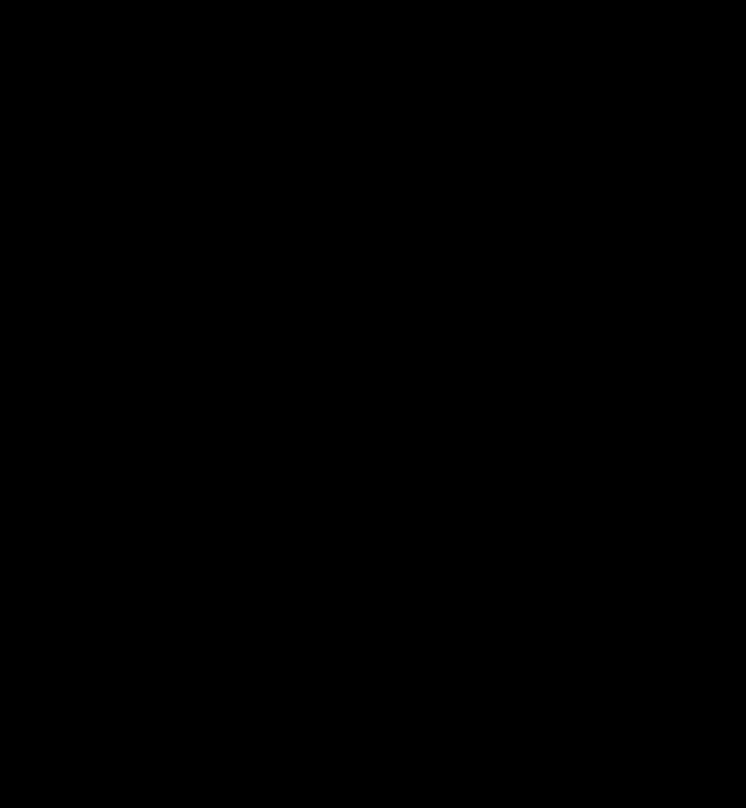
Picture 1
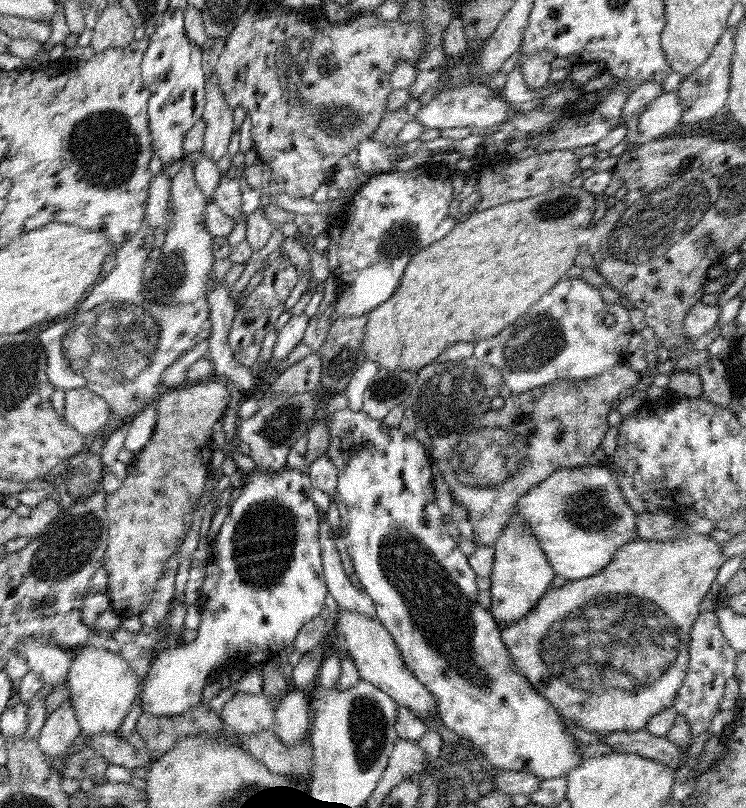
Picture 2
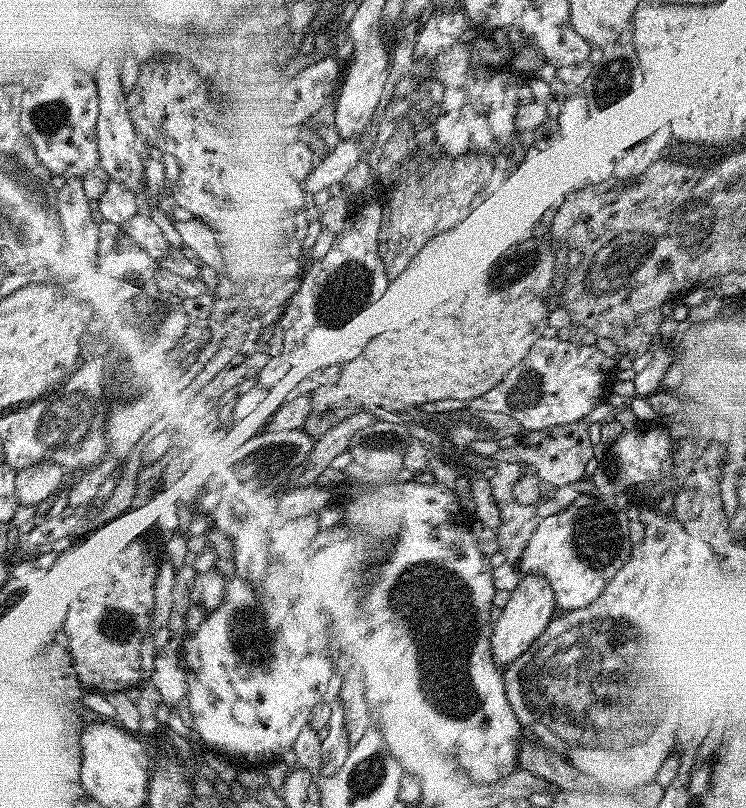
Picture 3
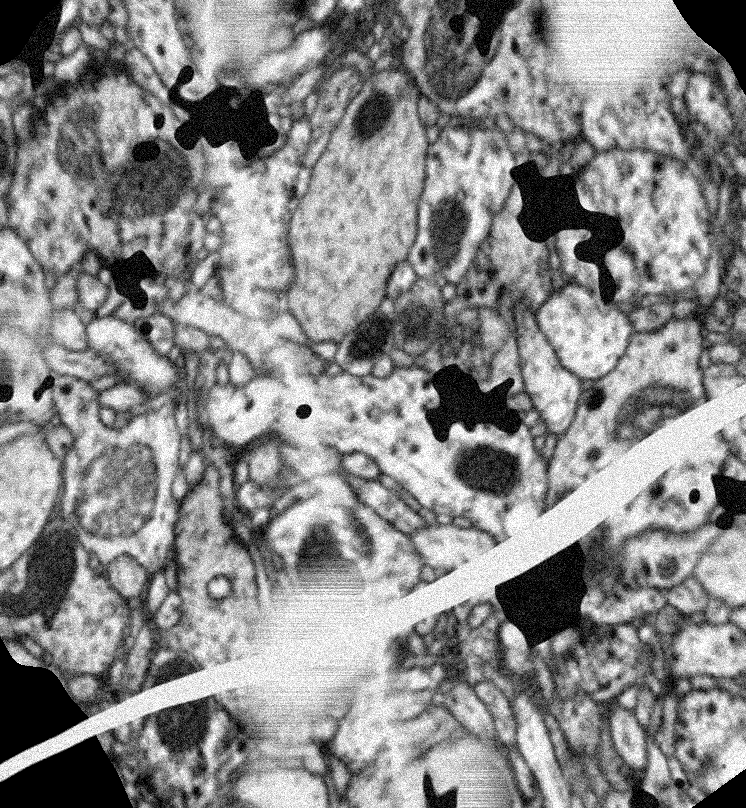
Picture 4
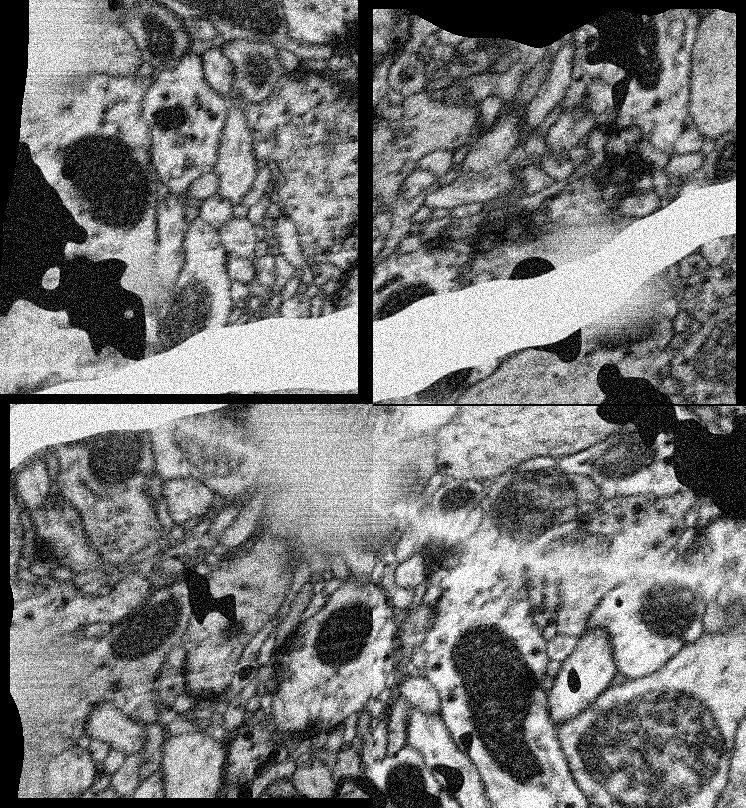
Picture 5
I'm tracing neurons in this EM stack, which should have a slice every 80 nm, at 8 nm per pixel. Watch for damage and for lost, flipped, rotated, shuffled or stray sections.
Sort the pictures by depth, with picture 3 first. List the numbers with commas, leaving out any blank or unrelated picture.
3, 5, 2, 4

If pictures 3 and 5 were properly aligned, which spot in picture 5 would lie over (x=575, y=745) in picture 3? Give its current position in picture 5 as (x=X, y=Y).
(x=632, y=807)

